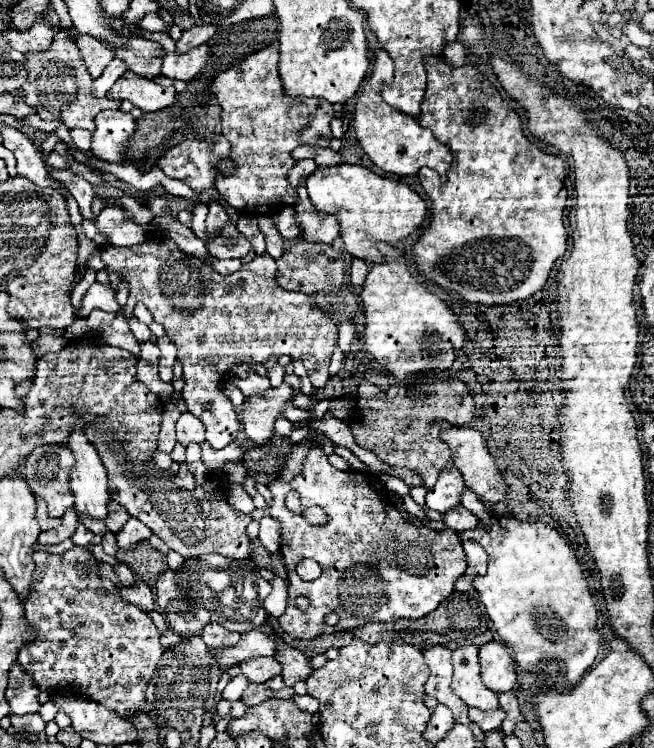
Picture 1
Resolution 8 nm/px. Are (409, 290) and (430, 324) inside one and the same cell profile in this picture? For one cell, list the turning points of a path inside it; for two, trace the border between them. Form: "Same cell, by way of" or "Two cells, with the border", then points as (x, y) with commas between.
Same cell, by way of (418, 308)

